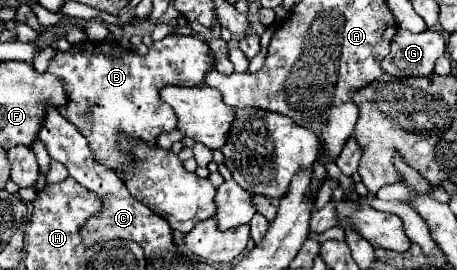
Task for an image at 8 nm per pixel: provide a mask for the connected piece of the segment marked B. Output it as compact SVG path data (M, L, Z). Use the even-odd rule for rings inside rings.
M172 35L164 37L160 43L152 43L146 55L136 55L132 49L122 49L116 43L106 41L84 41L80 45L72 45L70 51L56 51L48 73L62 79L70 99L70 103L58 107L58 111L82 131L100 163L120 171L132 155L128 151L120 151L116 135L122 131L146 141L148 145L156 145L156 137L160 133L172 131L176 127L176 115L158 93L166 85L200 85L208 67L214 65L208 51L206 41L184 35ZM88 107L92 107L92 113L86 113Z

